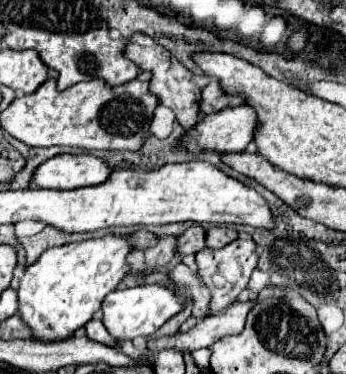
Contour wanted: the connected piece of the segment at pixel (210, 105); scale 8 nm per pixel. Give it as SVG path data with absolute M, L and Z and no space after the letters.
M210 79L210 83L202 91L200 111L202 111L202 115L210 115L214 111L222 111L226 107L236 107L242 103L244 103L244 99L240 95L226 95L226 91L220 87L220 83L216 79Z

